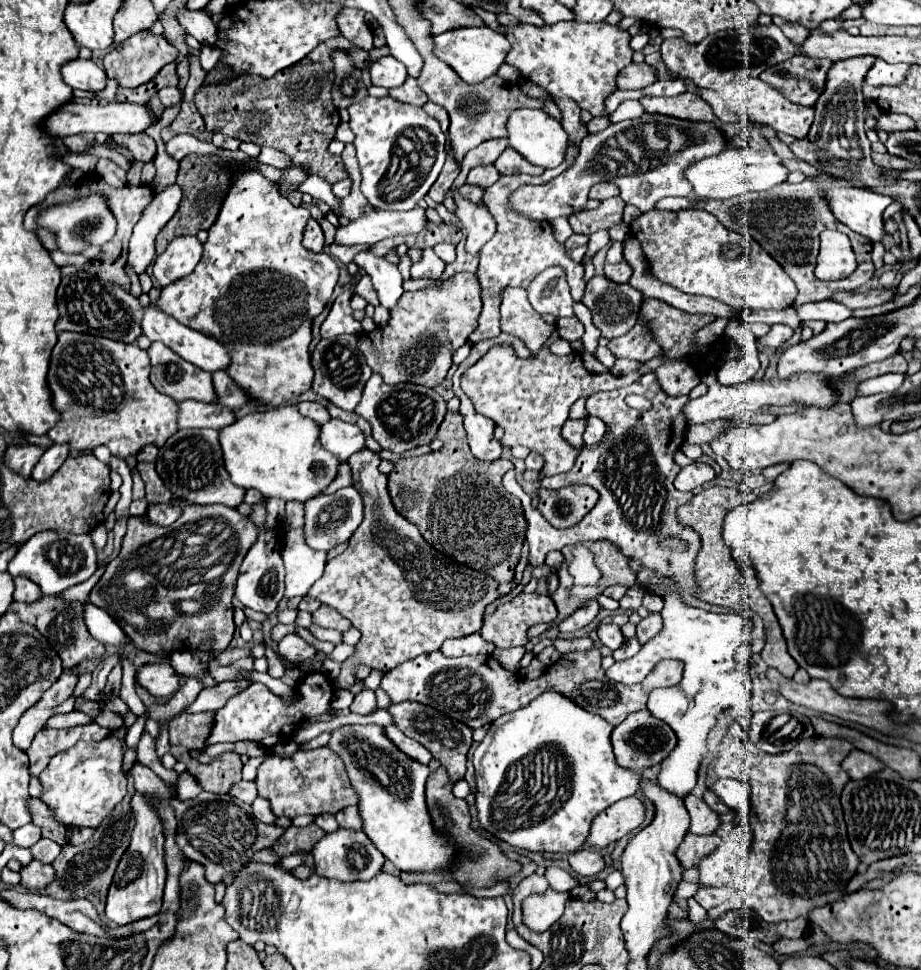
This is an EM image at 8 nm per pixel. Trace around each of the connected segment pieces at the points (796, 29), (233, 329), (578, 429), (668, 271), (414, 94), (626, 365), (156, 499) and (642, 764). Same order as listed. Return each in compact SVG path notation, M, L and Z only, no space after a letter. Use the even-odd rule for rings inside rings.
M774 16L772 22L774 22L776 26L780 26L780 28L784 30L784 36L786 36L788 40L792 40L792 44L798 46L798 48L800 48L800 46L804 44L804 40L808 38L808 30L804 30L804 28L798 26L798 24L790 24L790 22L786 22L786 20L778 18L778 16Z
M222 162L220 168L230 172L230 190L226 192L216 222L208 230L204 256L190 276L184 276L178 284L170 284L170 288L162 288L158 308L192 330L222 342L230 352L228 376L244 388L250 400L270 408L286 404L310 390L314 376L308 350L312 340L310 326L332 296L338 280L338 266L332 256L314 254L302 246L302 232L310 212L302 206L292 206L278 188L272 188L276 182L240 164L226 166L226 162Z
M586 418L584 420L568 420L562 428L562 436L576 448L582 448L584 442L582 442L582 434L586 430Z
M650 210L640 214L634 224L630 224L630 234L640 240L642 252L650 264L650 272L660 282L670 284L686 294L710 296L736 310L784 310L792 306L794 296L798 296L794 280L782 272L782 266L764 248L760 248L756 240L728 230L706 210Z
M408 76L402 86L390 88L388 92L390 92L390 96L392 96L394 100L408 102L408 104L414 104L414 106L422 106L422 104L428 100L428 96L418 88L418 84L416 84L416 80L414 80L412 76Z
M616 360L616 366L612 368L612 374L628 374L628 372L634 372L642 366L642 362L636 362L636 360Z
M138 462L138 472L146 484L146 500L150 504L170 504L176 500L172 492L162 484L152 462Z
M646 710L630 714L622 724L618 724L612 730L612 746L614 746L618 764L636 772L642 772L648 766L660 764L676 748L676 744L678 744L678 738L674 736L674 730L670 730L666 722L650 716L650 712Z

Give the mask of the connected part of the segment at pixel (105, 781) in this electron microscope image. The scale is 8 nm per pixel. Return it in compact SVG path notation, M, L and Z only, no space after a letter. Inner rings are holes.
M108 736L100 742L78 742L76 746L58 752L40 772L40 800L48 806L54 818L66 828L98 828L98 824L126 796L126 774L122 772L122 742Z

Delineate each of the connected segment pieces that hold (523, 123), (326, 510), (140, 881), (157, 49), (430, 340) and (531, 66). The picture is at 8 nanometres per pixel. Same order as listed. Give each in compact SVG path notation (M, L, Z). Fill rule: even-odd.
M518 108L510 114L508 120L508 142L510 146L526 156L528 162L538 164L542 168L554 168L564 160L564 150L568 146L568 136L560 122L552 116L548 116L544 110L530 110L530 108Z
M330 494L330 496L316 496L306 504L306 544L314 550L332 550L338 544L346 542L364 516L364 504L360 494Z
M134 792L132 796L132 812L136 818L136 826L132 830L132 840L126 852L122 854L114 880L106 898L106 918L114 926L124 926L134 920L154 916L162 906L162 890L166 880L166 862L164 862L164 832L162 820L158 820L156 804L150 804L146 796Z
M142 30L134 36L130 36L128 40L124 40L122 44L114 46L112 52L106 54L104 58L104 70L108 78L116 78L120 82L120 86L124 88L136 88L142 86L146 82L150 82L166 64L174 62L178 58L178 48L164 36L156 36L150 30Z
M460 272L460 274L444 280L440 288L404 292L404 296L400 298L400 304L390 312L388 326L378 328L374 332L358 334L358 346L364 352L366 362L372 368L372 372L378 372L386 384L412 382L412 384L430 386L430 388L438 386L444 380L448 368L452 366L452 350L460 348L478 324L478 316L482 310L480 292L482 292L482 288L478 284L478 276L472 272Z
M572 20L562 24L544 24L542 28L518 24L506 26L504 36L512 44L506 64L518 68L522 78L546 90L554 100L568 96L592 116L604 114L604 100L616 90L618 72L632 64L632 50L628 46L630 34L606 22L582 24Z

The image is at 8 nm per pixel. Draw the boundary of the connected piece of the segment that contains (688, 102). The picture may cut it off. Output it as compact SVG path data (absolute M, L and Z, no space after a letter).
M682 92L672 98L644 96L640 98L640 104L650 114L666 114L682 120L716 120L710 104L692 92Z

